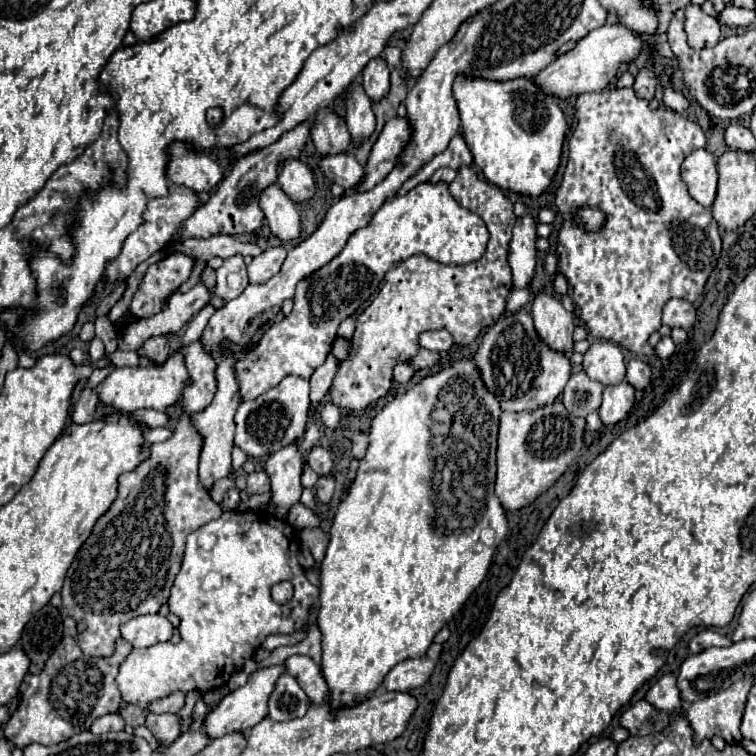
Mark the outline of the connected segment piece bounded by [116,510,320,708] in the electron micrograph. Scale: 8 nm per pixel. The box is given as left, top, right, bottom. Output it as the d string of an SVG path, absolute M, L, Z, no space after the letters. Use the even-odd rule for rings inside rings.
M224 512L218 520L204 524L192 532L186 542L182 568L174 580L168 606L170 612L180 618L180 644L164 642L150 648L134 648L132 654L120 664L116 678L118 688L126 702L146 708L150 702L164 698L176 690L208 692L226 686L230 676L242 668L242 664L260 648L270 634L290 634L302 630L308 622L310 606L318 604L318 588L308 582L304 568L298 564L300 540L296 530L286 522L268 512ZM282 580L292 582L294 598L286 604L276 604L270 596L270 588Z

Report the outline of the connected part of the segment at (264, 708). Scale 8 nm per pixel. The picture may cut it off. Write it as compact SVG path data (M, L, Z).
M276 664L276 666L268 666L268 668L260 668L258 672L254 672L248 682L230 692L220 704L218 708L206 716L206 722L204 722L204 732L210 736L210 738L218 738L218 736L224 736L228 732L246 732L250 730L252 726L256 726L262 718L268 716L268 698L270 694L274 692L274 686L276 686L276 680L286 674L286 666L284 664Z

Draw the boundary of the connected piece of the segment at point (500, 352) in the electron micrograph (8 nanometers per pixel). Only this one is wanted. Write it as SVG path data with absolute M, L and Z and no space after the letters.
M526 310L500 316L500 320L488 328L476 356L476 366L484 376L484 384L500 400L502 410L524 412L556 400L568 378L572 376L572 362L568 352L552 350L532 326L532 316Z

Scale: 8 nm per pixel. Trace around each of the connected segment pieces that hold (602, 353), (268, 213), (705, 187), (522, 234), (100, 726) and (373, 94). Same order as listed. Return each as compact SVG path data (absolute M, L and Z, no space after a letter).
M596 340L584 354L584 372L592 378L608 384L618 384L626 378L626 360L618 344L608 340Z
M270 184L260 194L260 210L264 212L268 226L280 240L292 240L300 234L300 216L296 204L278 184Z
M694 150L682 162L682 178L688 184L690 196L710 208L716 200L718 188L718 172L716 172L716 158L708 150Z
M526 214L518 218L514 230L512 230L512 242L510 242L510 268L516 288L524 288L530 284L534 270L536 270L536 220Z
M104 714L90 726L92 734L104 734L110 730L124 730L124 720L118 714Z
M382 56L372 58L362 70L362 88L366 90L372 102L378 102L382 96L386 96L390 88L390 70Z

